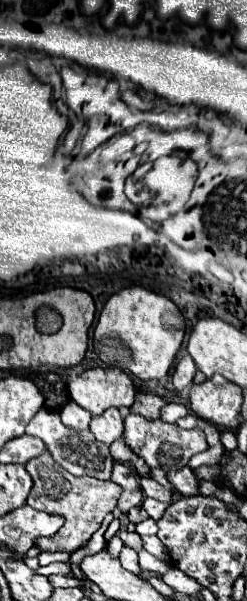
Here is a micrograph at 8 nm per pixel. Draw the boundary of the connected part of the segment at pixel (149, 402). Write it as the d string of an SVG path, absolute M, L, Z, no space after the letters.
M137 393L133 407L129 409L121 409L121 415L125 417L127 413L139 413L145 419L161 419L161 409L167 405L167 401L155 393Z

